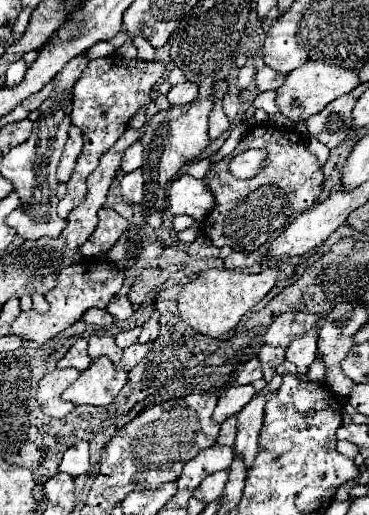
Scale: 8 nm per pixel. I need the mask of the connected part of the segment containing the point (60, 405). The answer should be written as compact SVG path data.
M72 367L68 369L54 369L52 373L44 375L38 385L38 403L42 405L42 411L48 417L64 417L70 411L76 409L74 403L62 401L62 393L68 385L72 385L78 379L80 371L74 371Z

